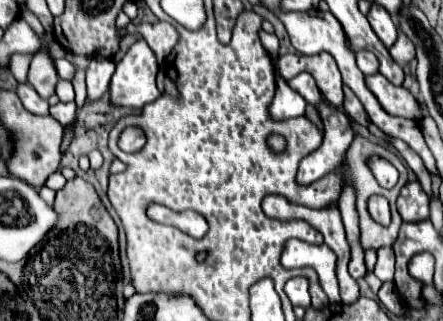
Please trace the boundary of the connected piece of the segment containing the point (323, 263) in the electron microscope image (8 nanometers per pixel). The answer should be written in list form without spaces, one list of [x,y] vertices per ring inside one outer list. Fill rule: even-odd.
[[[291,238],[285,242],[281,252],[283,268],[301,268],[311,266],[319,276],[319,286],[327,294],[329,302],[339,302],[339,284],[335,280],[335,254],[325,244],[313,246],[303,240]]]

